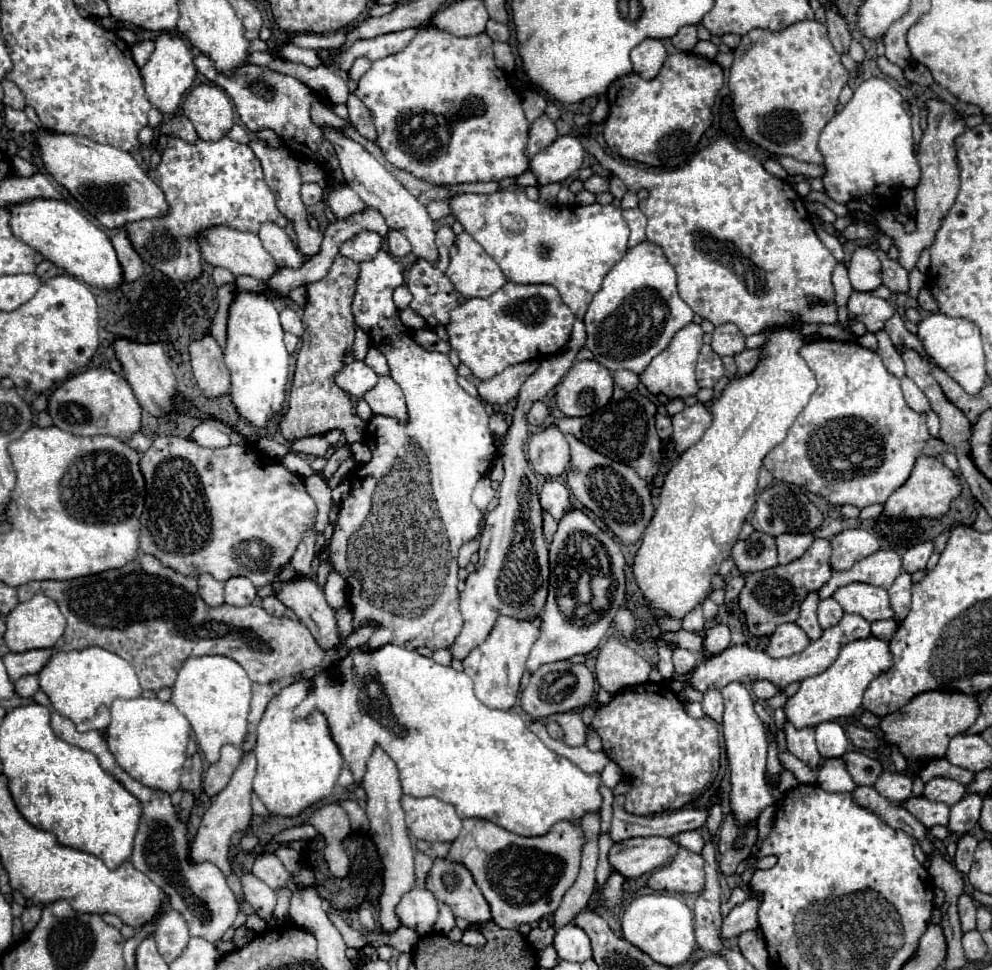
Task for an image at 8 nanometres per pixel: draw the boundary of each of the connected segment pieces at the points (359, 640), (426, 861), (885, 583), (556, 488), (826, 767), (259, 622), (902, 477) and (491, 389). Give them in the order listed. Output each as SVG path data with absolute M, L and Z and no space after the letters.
M368 625L368 627L360 627L356 633L352 633L348 639L344 639L340 651L346 651L346 649L356 649L360 645L364 645L368 641L368 637L372 635L374 631L374 625Z
M416 851L416 857L414 859L416 859L416 885L422 887L428 871L432 867L432 859L426 853L420 853L420 851Z
M892 549L876 551L852 565L848 571L834 571L830 581L820 589L820 597L831 597L836 589L850 585L850 583L870 583L888 589L894 579L902 573L900 555Z
M548 479L548 481L542 485L540 503L542 503L542 507L544 507L554 519L560 519L560 517L564 515L564 511L572 507L568 489L566 489L560 481L556 481L556 479Z
M824 759L818 769L818 783L828 793L852 793L856 789L844 759Z
M142 553L136 561L124 565L122 569L104 571L100 575L80 577L72 581L30 581L18 587L20 603L32 599L38 591L54 599L66 617L66 631L56 643L58 651L84 649L92 645L114 651L126 661L132 661L138 671L142 689L160 691L162 687L172 687L182 663L188 657L196 655L226 655L238 661L254 683L282 683L292 679L294 675L316 671L328 661L324 651L318 649L314 637L300 621L292 621L288 617L272 617L262 607L254 605L234 607L222 603L220 607L210 607L198 593L196 577L180 575L146 553Z
M818 339L804 345L800 357L804 357L816 375L818 389L788 429L786 439L764 457L764 467L776 479L808 489L814 495L822 495L832 505L850 503L862 509L874 503L884 503L892 491L906 483L922 447L930 439L926 415L908 407L900 389L900 379L886 371L882 359L854 341Z
M524 361L520 365L510 365L496 377L482 381L478 385L478 393L482 399L486 399L492 405L506 405L510 399L518 395L522 383L532 373L536 373L536 369L538 369L538 361Z

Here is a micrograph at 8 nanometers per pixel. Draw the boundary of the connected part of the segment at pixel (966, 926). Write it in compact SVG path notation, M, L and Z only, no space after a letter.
M962 895L958 899L958 913L960 913L960 923L964 933L976 929L976 903L972 901L970 895Z

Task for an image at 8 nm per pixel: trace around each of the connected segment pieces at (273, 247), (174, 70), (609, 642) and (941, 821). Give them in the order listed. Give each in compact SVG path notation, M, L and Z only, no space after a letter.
M264 223L258 233L264 249L274 257L278 267L290 267L290 269L300 269L306 263L304 253L292 243L290 235L280 229L278 225Z
M162 33L156 39L156 49L152 53L152 57L148 59L148 63L140 69L142 77L144 77L144 85L146 85L146 97L148 101L162 113L162 115L172 115L182 101L182 95L192 87L194 77L196 77L196 69L192 65L192 53L190 47L186 45L186 41L176 35L176 33Z
M608 637L596 657L596 681L612 695L622 689L646 683L650 675L650 663L630 651L618 637Z
M908 797L900 805L928 829L934 825L948 825L950 807L944 803L934 803L934 801L928 801L926 797Z

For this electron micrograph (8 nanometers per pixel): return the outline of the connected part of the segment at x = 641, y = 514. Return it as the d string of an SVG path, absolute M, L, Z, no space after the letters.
M566 435L570 443L570 471L568 471L568 485L576 499L588 507L594 515L598 515L608 529L622 541L622 543L636 543L648 523L654 517L654 505L652 505L652 493L648 489L648 483L638 477L638 473L624 465L624 463L610 463L608 457L596 453L582 441L578 441L572 435Z

